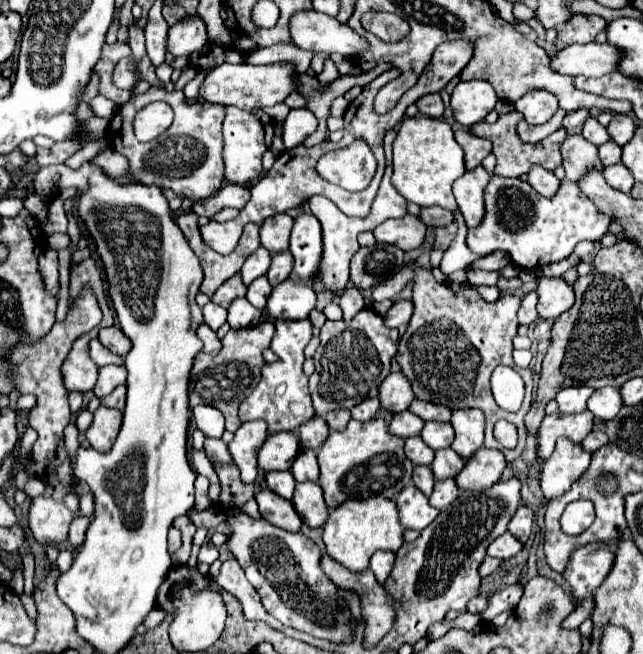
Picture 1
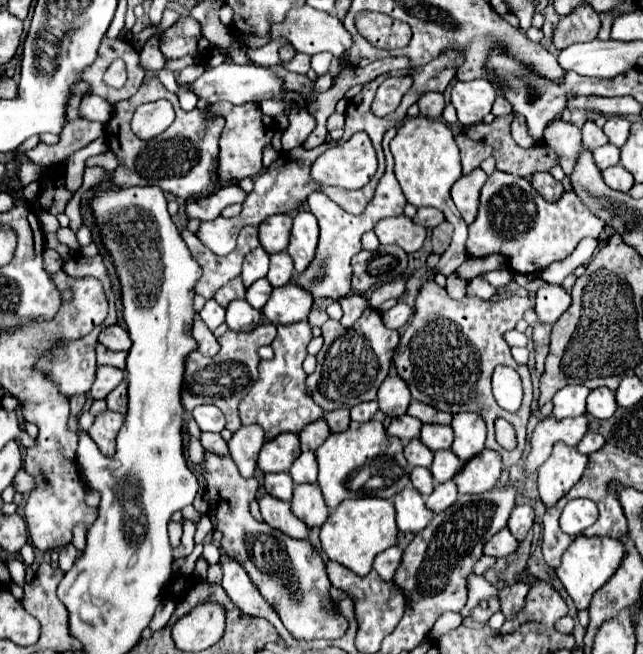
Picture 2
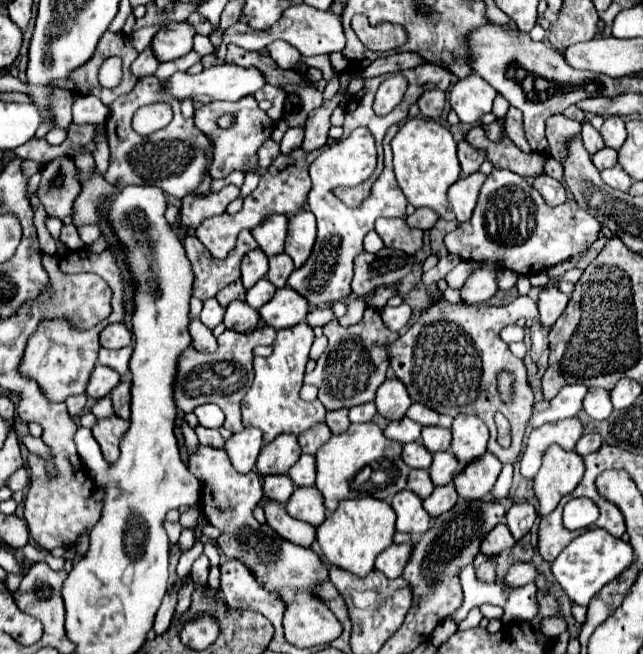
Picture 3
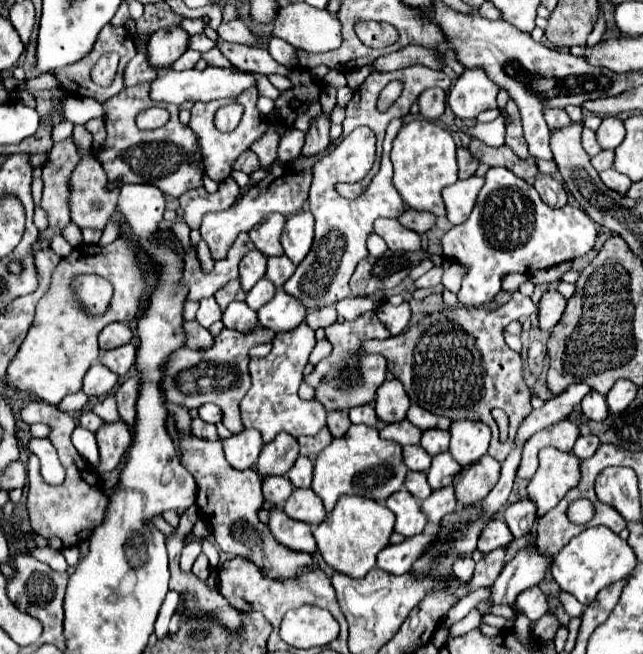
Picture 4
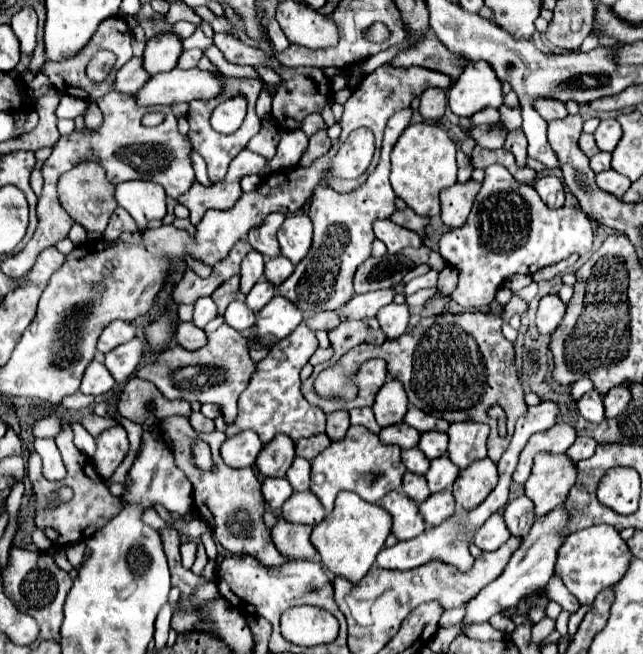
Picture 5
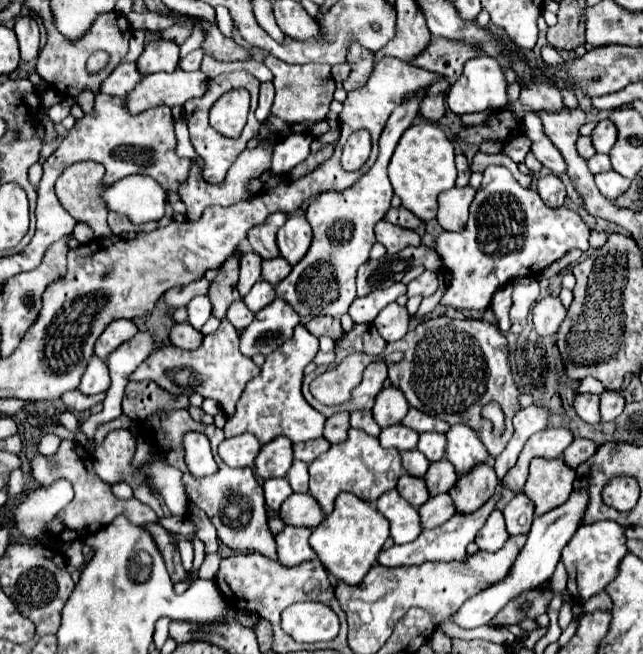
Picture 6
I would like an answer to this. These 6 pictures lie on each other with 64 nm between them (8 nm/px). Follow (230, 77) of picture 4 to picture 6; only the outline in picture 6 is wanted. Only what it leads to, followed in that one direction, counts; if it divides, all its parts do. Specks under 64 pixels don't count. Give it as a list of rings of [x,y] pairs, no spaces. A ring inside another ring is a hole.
[[[178,68],[170,74],[148,74],[126,94],[124,108],[136,116],[156,106],[182,106],[186,100],[202,96],[206,84],[208,76],[204,72],[184,72]]]

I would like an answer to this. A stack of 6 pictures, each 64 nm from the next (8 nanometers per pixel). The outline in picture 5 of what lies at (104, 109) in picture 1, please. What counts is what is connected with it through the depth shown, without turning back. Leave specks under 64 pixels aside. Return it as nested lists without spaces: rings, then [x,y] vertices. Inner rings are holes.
[[[62,96],[54,114],[56,114],[56,118],[76,118],[78,114],[84,114],[84,110],[86,110],[84,100],[76,100],[74,96]],[[72,114],[76,114],[76,116],[72,116]]]

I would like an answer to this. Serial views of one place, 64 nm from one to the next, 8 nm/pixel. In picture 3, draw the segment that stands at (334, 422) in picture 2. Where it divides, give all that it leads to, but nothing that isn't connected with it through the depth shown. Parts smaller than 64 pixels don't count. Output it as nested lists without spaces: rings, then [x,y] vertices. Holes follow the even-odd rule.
[[[346,408],[328,411],[328,414],[326,414],[326,424],[332,430],[332,434],[342,434],[350,426],[348,414],[349,410]]]

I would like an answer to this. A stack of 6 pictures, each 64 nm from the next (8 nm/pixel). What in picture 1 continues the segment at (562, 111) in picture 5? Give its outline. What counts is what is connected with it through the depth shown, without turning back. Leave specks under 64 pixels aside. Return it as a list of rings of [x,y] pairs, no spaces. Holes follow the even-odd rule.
[[[568,134],[562,144],[560,144],[560,152],[562,152],[562,166],[566,170],[566,178],[576,182],[582,174],[584,168],[588,164],[598,166],[598,148],[594,144],[588,144],[580,134]]]

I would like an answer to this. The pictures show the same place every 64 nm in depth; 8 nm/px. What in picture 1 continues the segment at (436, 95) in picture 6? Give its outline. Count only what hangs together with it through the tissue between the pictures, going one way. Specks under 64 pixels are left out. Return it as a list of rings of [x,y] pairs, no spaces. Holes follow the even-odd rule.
[[[426,94],[422,96],[418,102],[416,102],[420,114],[424,116],[430,116],[430,118],[442,118],[442,112],[444,112],[444,104],[442,104],[442,98],[440,94]]]

